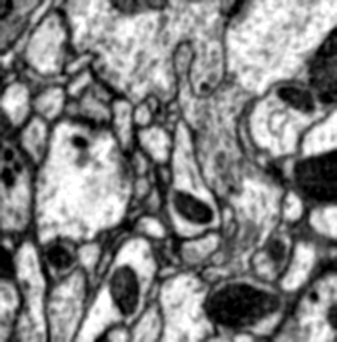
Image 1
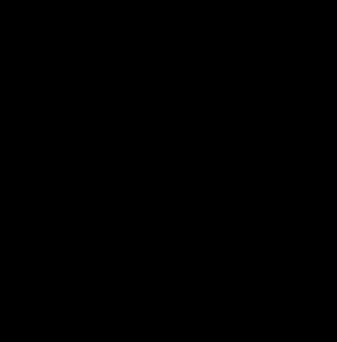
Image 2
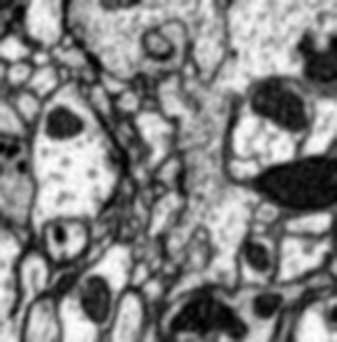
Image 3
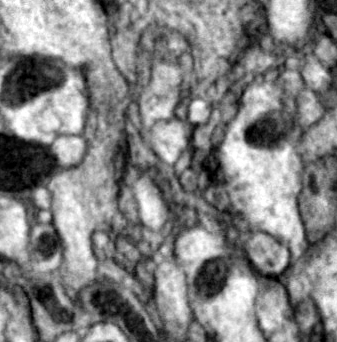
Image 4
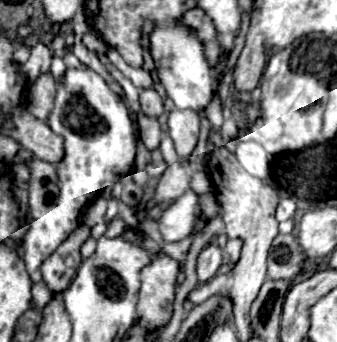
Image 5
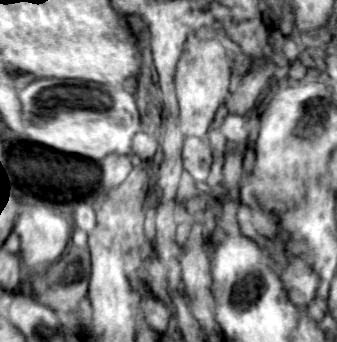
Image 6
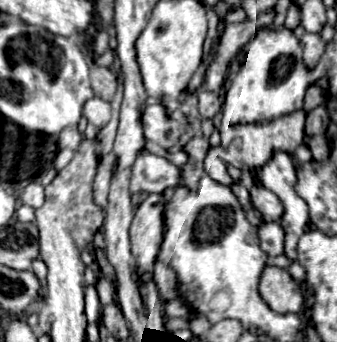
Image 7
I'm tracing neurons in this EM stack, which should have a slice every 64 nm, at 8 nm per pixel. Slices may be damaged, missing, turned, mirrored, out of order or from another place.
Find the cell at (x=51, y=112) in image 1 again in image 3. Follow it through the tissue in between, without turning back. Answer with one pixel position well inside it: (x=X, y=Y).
(x=43, y=80)

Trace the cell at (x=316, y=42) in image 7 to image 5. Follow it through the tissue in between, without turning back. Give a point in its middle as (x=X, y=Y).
(x=40, y=96)

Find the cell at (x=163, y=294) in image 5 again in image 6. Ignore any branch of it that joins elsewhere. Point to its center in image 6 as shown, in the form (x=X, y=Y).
(x=197, y=274)

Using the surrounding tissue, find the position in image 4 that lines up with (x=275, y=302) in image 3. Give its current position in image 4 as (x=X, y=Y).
(x=33, y=286)

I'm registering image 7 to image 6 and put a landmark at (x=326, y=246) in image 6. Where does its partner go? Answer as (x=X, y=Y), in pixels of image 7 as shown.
(x=291, y=201)

